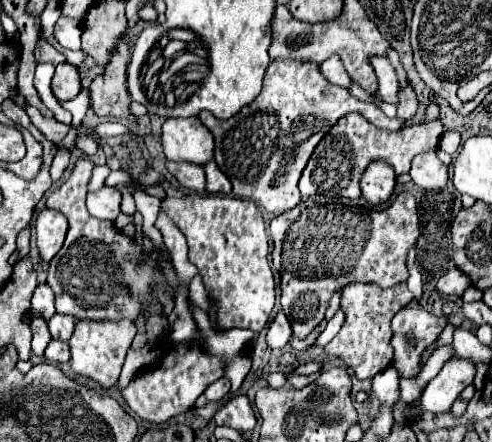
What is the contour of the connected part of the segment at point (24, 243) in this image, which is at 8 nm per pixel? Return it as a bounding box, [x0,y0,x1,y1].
[17,224,32,261]

